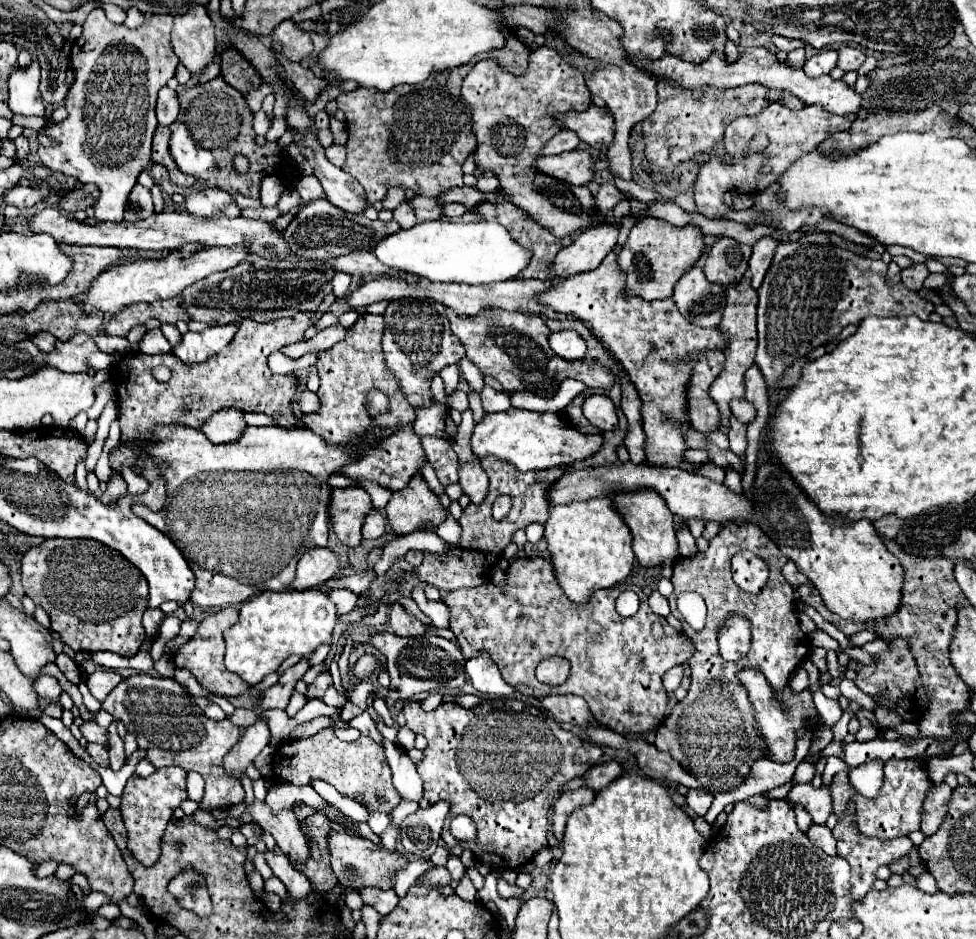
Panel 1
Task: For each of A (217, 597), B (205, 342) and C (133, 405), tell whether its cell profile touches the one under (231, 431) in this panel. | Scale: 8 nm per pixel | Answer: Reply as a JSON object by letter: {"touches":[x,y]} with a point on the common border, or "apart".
{"A":{"touches":[224,441]},"B":"apart","C":{"touches":[220,409]}}

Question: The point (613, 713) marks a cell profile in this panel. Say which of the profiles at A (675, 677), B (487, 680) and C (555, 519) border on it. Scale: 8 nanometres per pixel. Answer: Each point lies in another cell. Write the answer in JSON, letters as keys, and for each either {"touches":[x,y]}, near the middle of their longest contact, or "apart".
{"A":{"touches":[665,674]},"B":{"touches":[497,668]},"C":{"touches":[563,590]}}

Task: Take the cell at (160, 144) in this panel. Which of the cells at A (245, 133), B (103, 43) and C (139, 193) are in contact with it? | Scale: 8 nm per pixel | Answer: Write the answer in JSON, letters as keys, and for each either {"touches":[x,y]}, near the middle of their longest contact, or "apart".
{"A":{"touches":[170,151]},"B":{"touches":[152,141]},"C":"apart"}

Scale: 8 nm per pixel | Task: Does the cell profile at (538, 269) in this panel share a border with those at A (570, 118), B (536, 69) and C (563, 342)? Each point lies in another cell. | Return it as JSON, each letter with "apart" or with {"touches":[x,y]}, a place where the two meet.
{"A":"apart","B":{"touches":[537,222]},"C":"apart"}

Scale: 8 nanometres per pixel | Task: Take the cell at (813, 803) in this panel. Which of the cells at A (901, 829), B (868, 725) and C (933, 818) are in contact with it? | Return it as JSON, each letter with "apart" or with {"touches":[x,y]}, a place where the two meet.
{"A":{"touches":[831,797]},"B":"apart","C":"apart"}

